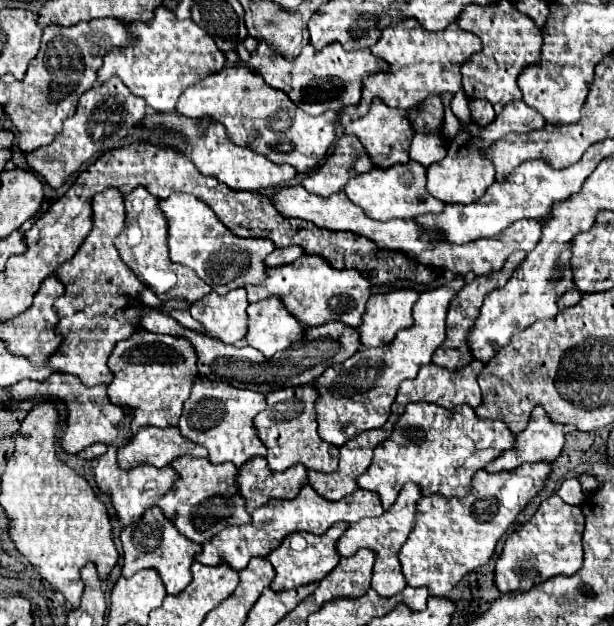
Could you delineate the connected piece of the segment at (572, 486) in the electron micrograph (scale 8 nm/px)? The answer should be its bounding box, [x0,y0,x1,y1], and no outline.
[558,478,586,506]

